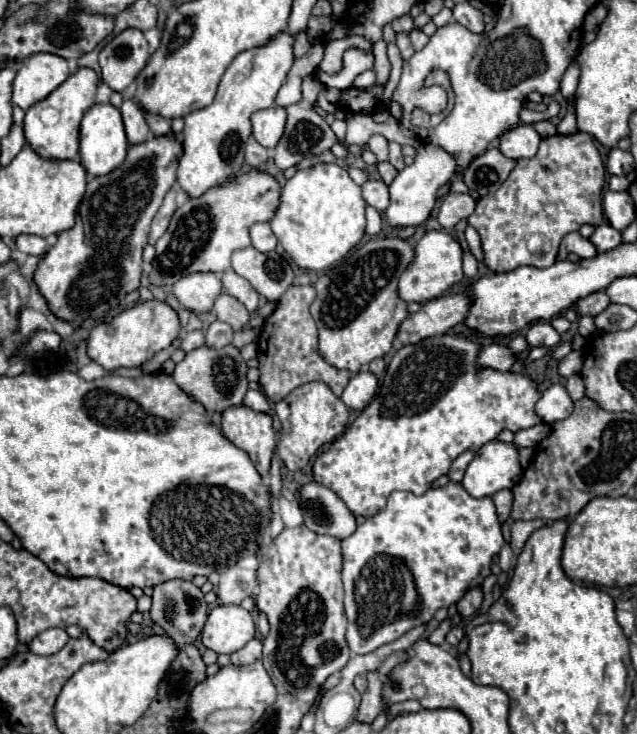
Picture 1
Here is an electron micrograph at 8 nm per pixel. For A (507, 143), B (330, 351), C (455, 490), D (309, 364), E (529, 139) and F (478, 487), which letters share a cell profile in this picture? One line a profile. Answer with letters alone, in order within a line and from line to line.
A E
B
C
D
F

